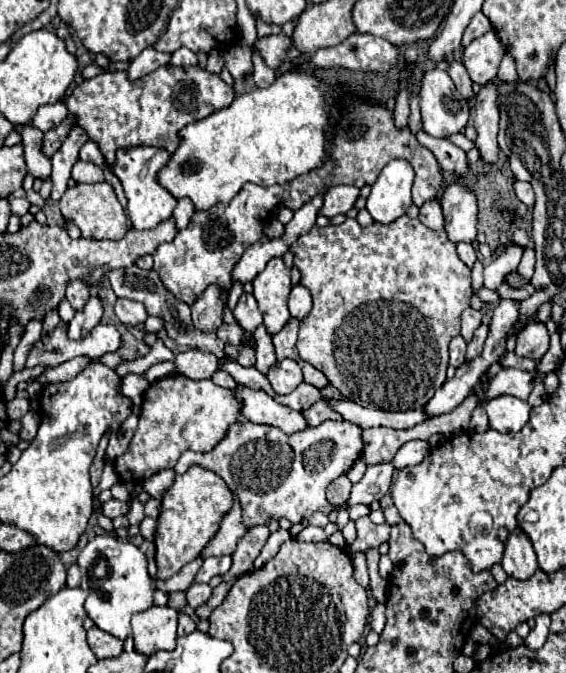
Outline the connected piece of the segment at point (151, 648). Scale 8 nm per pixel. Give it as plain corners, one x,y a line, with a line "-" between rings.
152,606
140,614
132,616
132,636
134,648
150,656
160,650
176,648
176,618
178,612
168,606

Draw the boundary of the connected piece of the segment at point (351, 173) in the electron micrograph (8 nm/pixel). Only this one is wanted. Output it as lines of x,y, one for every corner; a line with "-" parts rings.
340,94
336,100
336,110
338,118
330,130
328,162
324,162
320,168
310,170
304,176
294,178
292,182
286,182
282,200
284,206
288,206
290,210
298,210
302,204
310,202
316,194
324,192
324,188
330,188
332,184
354,184
358,188
362,188
364,184
372,184
380,170
394,158
404,158
414,168
416,178
412,186
412,200
418,208
424,202
438,198
438,194
444,190
444,176
438,160
428,148
420,146
408,126
394,126
394,114
386,106
358,94

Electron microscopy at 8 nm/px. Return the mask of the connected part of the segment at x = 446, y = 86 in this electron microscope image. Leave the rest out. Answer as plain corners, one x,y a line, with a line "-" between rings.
432,68
424,72
420,80
420,114
424,132
434,138
464,130
470,110
446,70

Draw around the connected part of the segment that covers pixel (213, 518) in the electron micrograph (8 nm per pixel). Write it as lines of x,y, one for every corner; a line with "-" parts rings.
192,466
186,474
176,476
174,484
162,498
162,510
156,528
156,566
158,578
174,576
184,564
200,556
208,540
218,532
222,518
230,512
234,496
220,476
200,466

